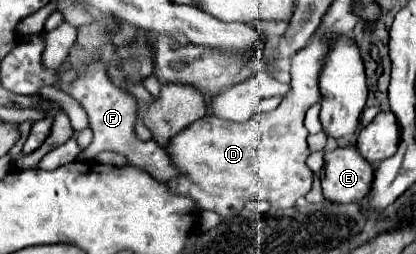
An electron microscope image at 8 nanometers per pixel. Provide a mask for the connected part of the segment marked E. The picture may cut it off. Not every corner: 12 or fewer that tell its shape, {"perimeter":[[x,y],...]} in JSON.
{"perimeter":[[354,147],[326,151],[328,201],[368,197],[374,167]]}

